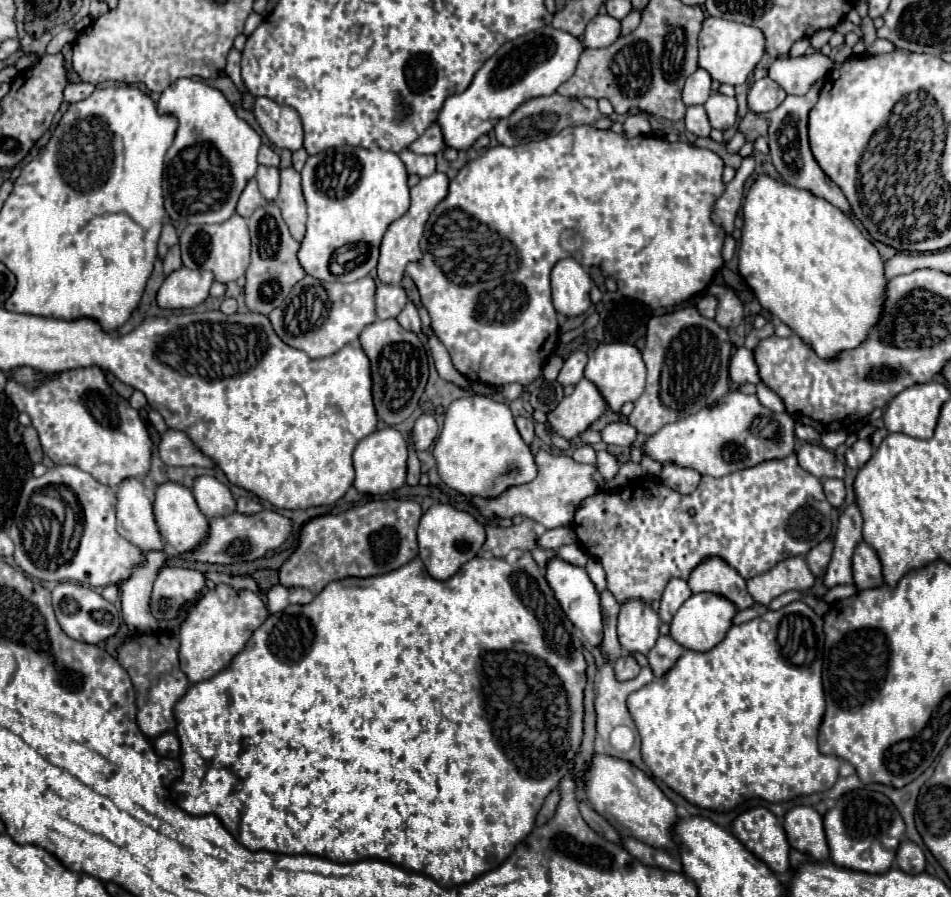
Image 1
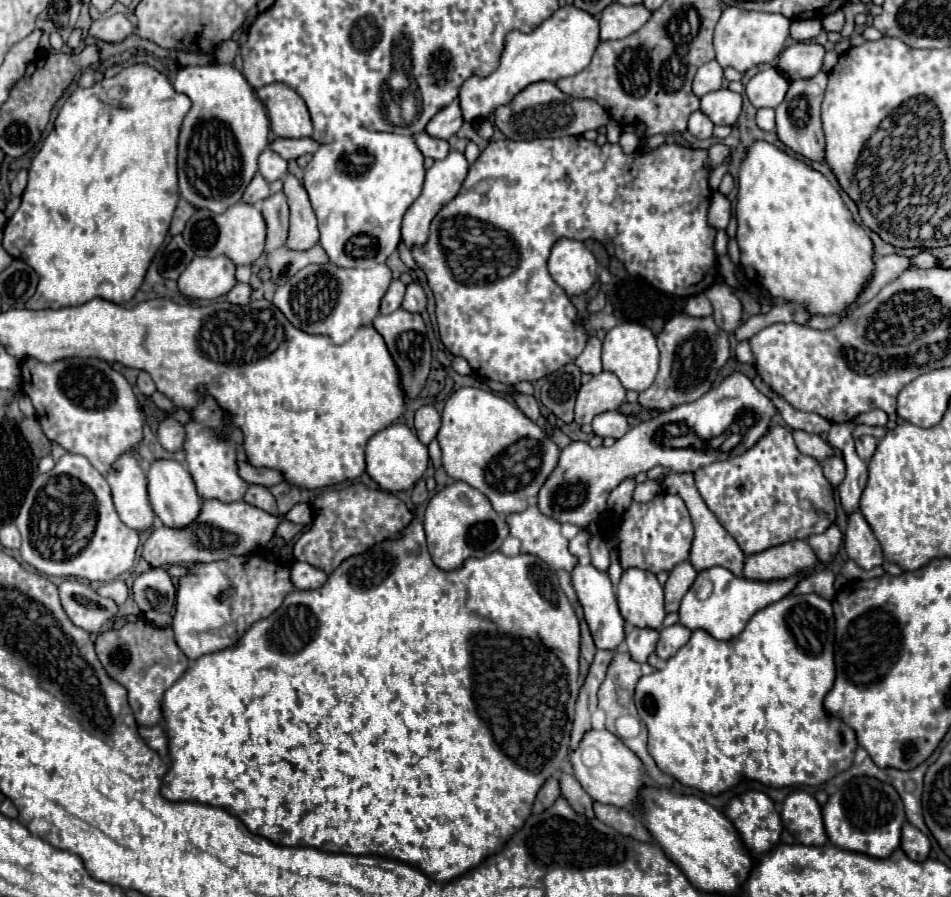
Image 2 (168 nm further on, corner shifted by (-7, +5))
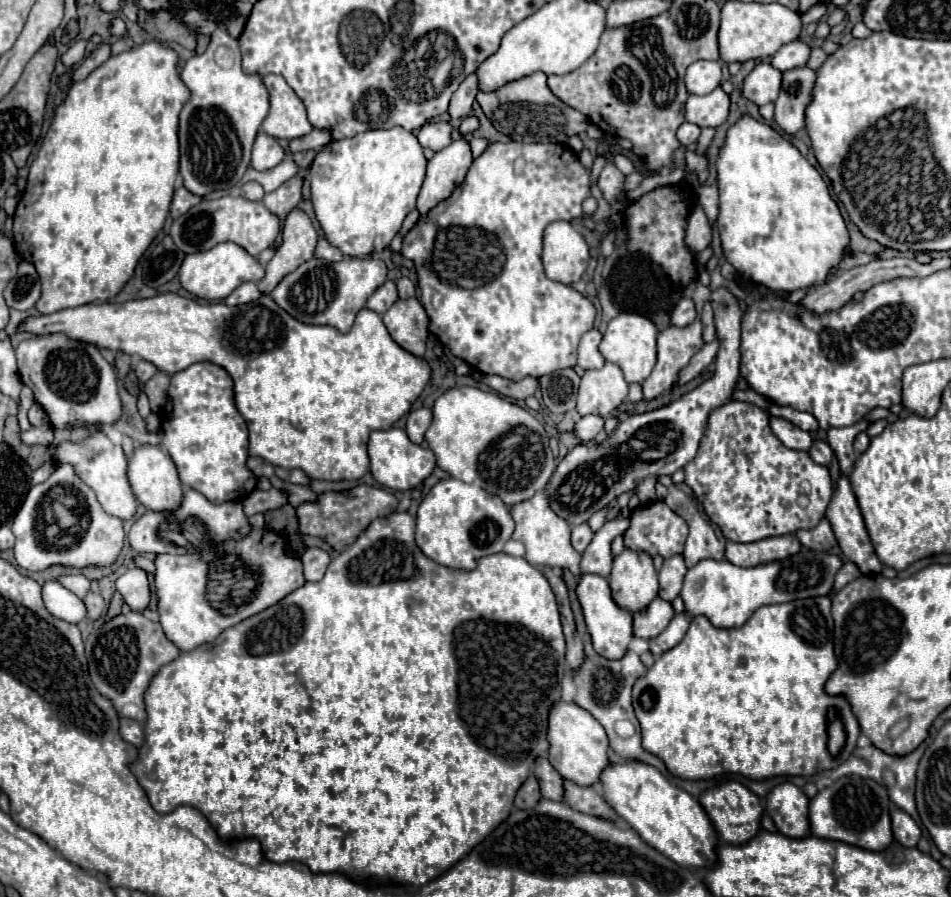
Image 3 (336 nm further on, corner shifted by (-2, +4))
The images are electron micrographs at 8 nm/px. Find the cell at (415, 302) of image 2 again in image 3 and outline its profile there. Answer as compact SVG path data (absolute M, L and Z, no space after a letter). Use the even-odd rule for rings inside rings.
M402 276L396 284L398 284L398 294L400 294L400 298L410 298L410 296L414 296L416 286L410 282L410 278Z

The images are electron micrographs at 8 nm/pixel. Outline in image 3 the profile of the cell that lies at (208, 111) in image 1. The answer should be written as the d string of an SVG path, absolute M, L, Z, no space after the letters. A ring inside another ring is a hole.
M220 28L214 30L206 52L186 62L182 80L192 92L180 112L180 174L184 186L198 196L232 188L250 166L254 138L270 110L268 90L260 74L242 72L238 40Z

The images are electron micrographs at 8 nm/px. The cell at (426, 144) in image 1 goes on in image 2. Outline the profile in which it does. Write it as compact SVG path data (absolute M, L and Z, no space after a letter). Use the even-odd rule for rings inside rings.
M455 99L451 105L441 109L425 127L425 133L431 137L439 137L443 141L449 141L463 125L461 109L459 109L459 99Z

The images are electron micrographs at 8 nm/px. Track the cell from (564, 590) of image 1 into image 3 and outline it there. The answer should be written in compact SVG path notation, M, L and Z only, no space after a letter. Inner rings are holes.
M582 574L580 584L576 588L576 594L578 594L578 600L580 600L582 610L584 610L584 618L586 618L588 632L592 636L594 650L598 654L602 654L604 658L610 658L610 660L622 658L626 654L626 650L628 650L628 644L630 644L632 636L634 636L632 614L628 610L620 608L614 602L608 580L602 578L602 576L596 576L596 574Z

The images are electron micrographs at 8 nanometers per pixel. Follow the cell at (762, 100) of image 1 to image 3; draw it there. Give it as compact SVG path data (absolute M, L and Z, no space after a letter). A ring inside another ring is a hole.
M758 62L754 70L744 78L742 94L758 106L774 102L782 84L782 72L774 70L768 62Z

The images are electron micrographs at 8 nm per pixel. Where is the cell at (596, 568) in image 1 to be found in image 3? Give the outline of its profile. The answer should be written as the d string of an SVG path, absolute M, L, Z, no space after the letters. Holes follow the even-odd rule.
M614 518L606 521L602 528L598 530L590 543L590 546L582 552L582 562L580 568L584 574L598 574L602 578L608 578L612 569L613 555L611 542L618 536L624 534L630 524L629 518Z

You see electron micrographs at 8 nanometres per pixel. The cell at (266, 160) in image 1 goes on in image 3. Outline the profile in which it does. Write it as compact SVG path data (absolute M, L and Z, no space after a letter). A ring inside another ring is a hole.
M312 130L310 134L292 140L292 142L290 142L290 150L292 150L292 152L298 152L298 150L310 150L310 148L318 150L318 148L326 146L328 142L332 142L330 130Z

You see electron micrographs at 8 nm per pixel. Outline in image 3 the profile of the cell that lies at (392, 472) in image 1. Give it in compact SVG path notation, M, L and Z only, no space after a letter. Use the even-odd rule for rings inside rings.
M400 428L388 430L374 430L368 442L368 456L370 456L370 472L378 484L392 488L392 490L410 490L422 484L432 470L436 468L436 458L430 448L422 448L410 442L408 434Z

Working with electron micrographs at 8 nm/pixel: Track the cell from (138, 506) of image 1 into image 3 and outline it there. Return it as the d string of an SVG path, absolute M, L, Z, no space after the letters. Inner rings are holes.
M94 432L94 434L88 434L84 440L80 442L72 442L72 440L66 440L62 444L56 446L56 452L54 452L54 462L62 464L72 464L76 474L82 478L82 482L86 482L86 486L90 486L98 498L98 502L102 504L104 512L112 514L112 516L118 516L122 520L128 520L136 514L136 498L132 494L132 488L130 488L130 482L126 478L126 466L128 466L128 460L124 456L124 450L116 444L112 444L108 440L108 436L104 432Z

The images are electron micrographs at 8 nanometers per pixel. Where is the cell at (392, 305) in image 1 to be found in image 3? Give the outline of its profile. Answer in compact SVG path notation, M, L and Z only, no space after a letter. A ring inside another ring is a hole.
M386 280L366 302L366 308L384 314L394 302L398 300L398 292L396 292L396 284L392 280Z

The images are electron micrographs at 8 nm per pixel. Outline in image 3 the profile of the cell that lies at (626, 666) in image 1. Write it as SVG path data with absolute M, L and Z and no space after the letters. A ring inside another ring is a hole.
M654 598L650 606L634 614L634 636L654 638L658 636L674 616L674 608L670 602L662 598Z

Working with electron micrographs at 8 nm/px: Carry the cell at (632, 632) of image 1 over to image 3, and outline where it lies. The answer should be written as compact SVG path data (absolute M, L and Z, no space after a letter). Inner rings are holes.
M624 548L614 556L608 582L616 604L632 612L646 608L658 596L658 574L652 556L646 552Z

